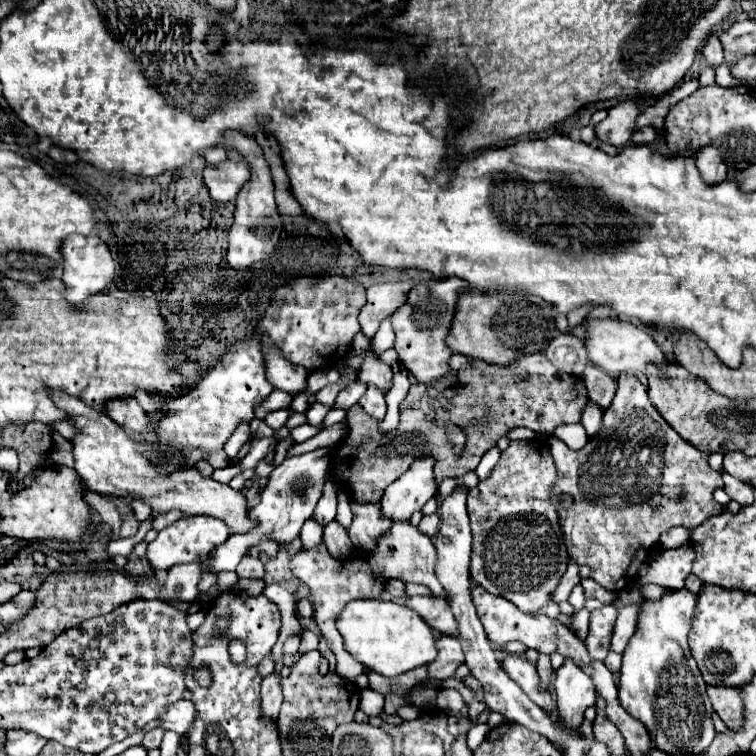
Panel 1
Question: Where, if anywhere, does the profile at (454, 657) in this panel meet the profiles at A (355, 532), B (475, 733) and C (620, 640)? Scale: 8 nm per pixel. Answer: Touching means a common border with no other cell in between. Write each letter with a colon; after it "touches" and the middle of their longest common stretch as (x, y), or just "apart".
A: apart
B: apart
C: apart

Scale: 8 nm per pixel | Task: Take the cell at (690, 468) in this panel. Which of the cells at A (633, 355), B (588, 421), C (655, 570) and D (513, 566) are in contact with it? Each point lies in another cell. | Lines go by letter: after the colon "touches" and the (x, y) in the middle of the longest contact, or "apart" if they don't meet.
A: touches (626, 372)
B: touches (601, 426)
C: touches (643, 562)
D: touches (562, 533)

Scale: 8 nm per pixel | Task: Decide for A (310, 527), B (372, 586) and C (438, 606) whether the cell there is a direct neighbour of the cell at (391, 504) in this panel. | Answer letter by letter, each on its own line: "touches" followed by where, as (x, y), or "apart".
A: apart
B: touches (400, 522)
C: apart

